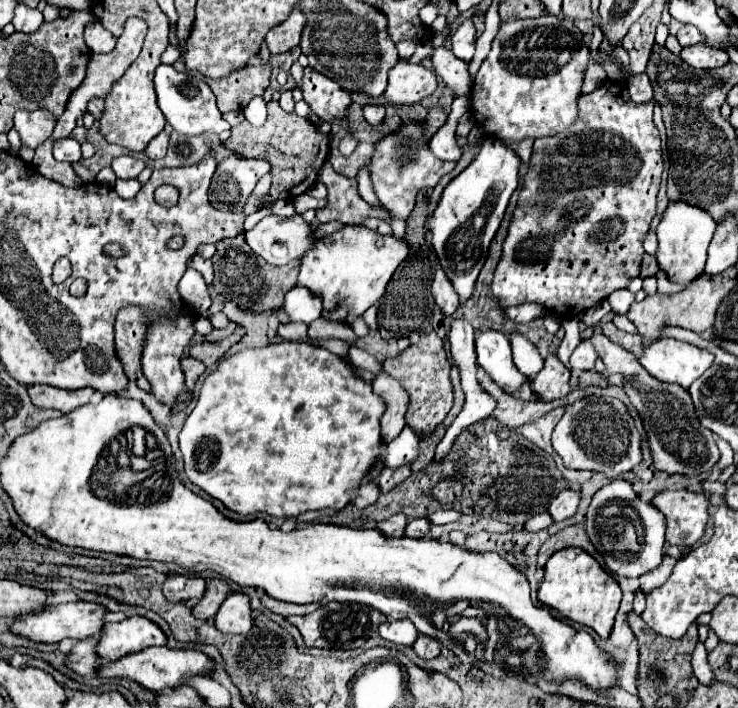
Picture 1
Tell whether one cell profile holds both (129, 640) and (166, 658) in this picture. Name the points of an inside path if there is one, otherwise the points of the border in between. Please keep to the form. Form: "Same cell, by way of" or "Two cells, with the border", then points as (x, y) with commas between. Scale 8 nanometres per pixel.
Two cells, with the border (100, 663), (115, 662), (119, 658), (127, 657), (127, 654), (134, 654), (151, 646), (166, 645)

